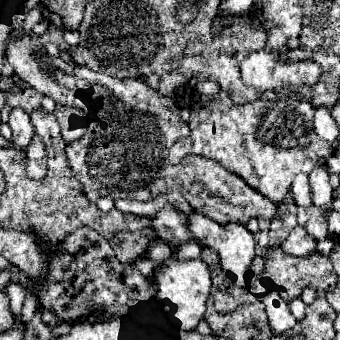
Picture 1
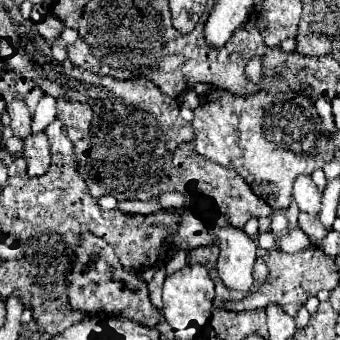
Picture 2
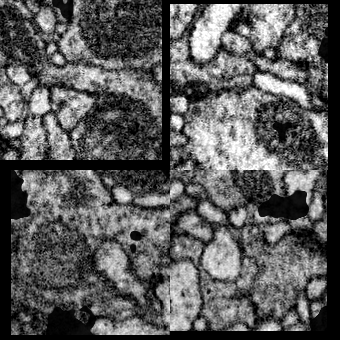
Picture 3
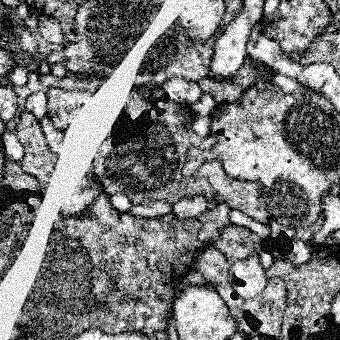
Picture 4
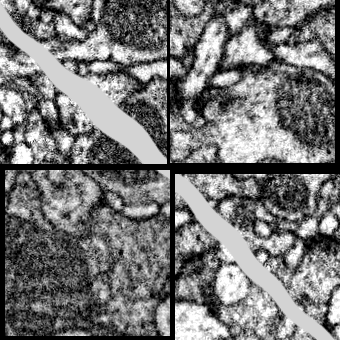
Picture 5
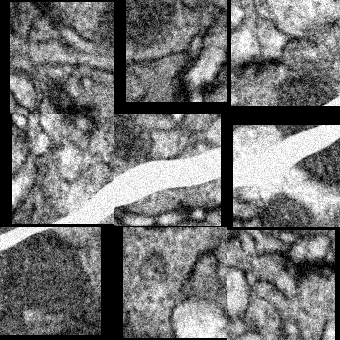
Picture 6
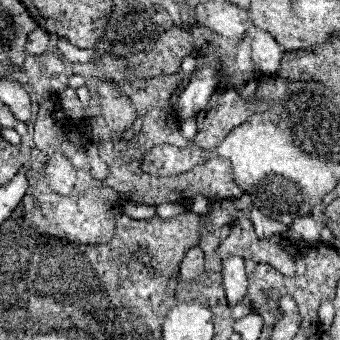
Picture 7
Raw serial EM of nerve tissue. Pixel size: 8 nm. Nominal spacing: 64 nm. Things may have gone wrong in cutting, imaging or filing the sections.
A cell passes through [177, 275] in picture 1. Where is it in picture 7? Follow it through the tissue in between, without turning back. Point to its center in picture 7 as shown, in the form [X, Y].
[188, 327]

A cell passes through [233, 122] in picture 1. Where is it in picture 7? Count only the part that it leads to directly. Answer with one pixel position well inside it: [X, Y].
[289, 159]

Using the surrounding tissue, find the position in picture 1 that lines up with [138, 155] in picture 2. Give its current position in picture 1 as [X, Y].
[138, 155]

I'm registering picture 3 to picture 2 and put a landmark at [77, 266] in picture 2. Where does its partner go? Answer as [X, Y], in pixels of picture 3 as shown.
[87, 260]

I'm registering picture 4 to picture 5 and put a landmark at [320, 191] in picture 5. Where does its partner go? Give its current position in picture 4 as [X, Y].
[327, 203]

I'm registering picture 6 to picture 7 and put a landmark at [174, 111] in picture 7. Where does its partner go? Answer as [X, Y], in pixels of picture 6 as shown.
[181, 87]

